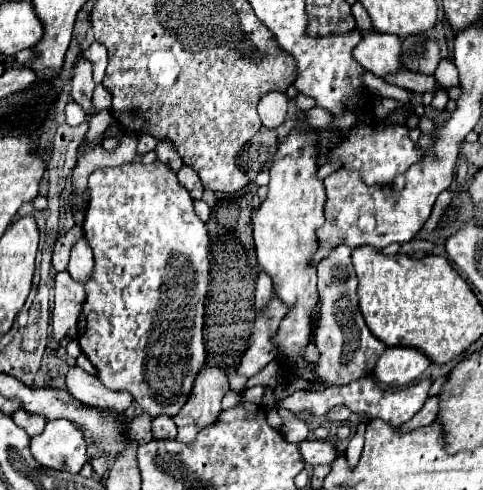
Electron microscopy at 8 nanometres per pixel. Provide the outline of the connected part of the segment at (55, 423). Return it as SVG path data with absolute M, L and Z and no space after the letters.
M52 419L46 423L46 429L32 437L30 443L32 455L40 465L80 473L86 463L86 439L80 429L68 419Z

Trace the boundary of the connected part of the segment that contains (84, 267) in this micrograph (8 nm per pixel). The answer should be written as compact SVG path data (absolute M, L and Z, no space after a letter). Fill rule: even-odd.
M80 237L70 251L70 263L68 263L68 273L80 281L86 283L90 277L90 271L94 267L94 257L92 257L92 249L90 243L86 241L86 237Z

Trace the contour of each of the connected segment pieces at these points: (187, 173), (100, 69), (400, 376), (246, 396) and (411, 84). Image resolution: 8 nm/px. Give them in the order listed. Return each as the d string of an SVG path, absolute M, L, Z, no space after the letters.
M182 167L180 171L178 171L178 181L180 181L180 185L184 185L186 189L188 189L188 193L192 195L192 199L202 199L202 185L200 185L200 177L194 173L194 169L192 167Z
M92 43L84 53L82 53L88 61L92 61L94 65L94 83L102 83L102 77L104 77L104 71L106 71L106 49L100 45L100 43Z
M388 347L374 367L374 377L386 385L408 385L416 381L428 365L428 357L416 349Z
M256 385L256 387L250 387L250 389L246 389L246 391L242 393L242 401L260 405L260 403L262 403L262 395L264 395L264 387L262 387L262 385Z
M402 71L402 73L394 73L394 75L386 75L384 81L388 81L390 85L398 85L406 91L414 91L414 93L426 93L426 91L434 91L434 77L432 75L420 75L420 73L412 73L412 71Z

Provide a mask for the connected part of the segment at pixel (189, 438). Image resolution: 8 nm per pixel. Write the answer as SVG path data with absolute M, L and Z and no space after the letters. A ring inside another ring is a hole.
M204 367L192 389L190 401L174 415L178 441L190 445L200 429L214 425L222 411L222 397L228 391L228 377L218 367Z

